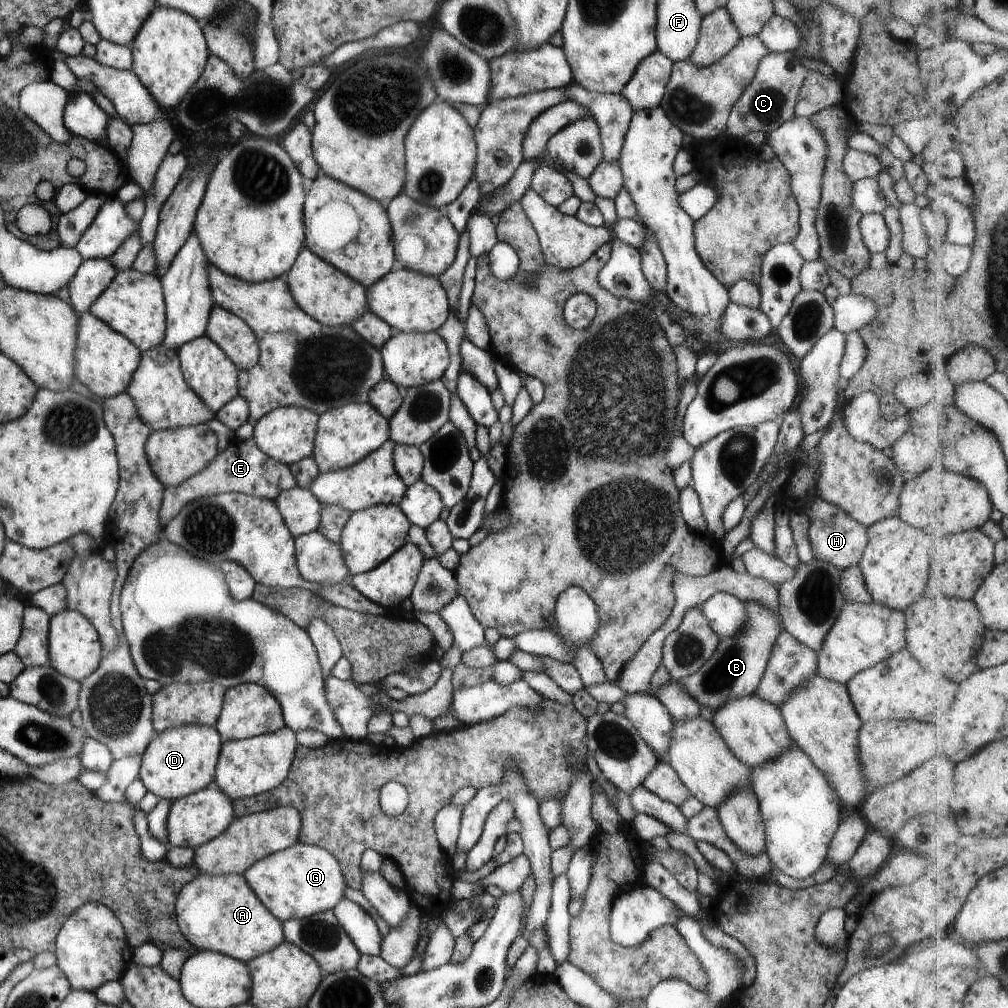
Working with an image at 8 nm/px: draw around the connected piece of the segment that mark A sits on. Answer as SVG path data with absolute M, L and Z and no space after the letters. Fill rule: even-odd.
M243 874L198 875L178 893L177 921L182 934L198 951L209 950L247 963L284 941L278 920L253 893Z

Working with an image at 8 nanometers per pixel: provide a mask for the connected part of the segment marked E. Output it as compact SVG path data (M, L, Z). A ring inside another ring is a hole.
M254 437L248 438L248 440L234 440L228 445L228 448L221 450L220 454L217 454L216 458L206 468L202 468L200 472L187 478L178 486L164 488L162 506L160 506L160 524L162 524L162 528L166 528L166 524L174 516L178 516L178 512L188 502L198 500L203 496L235 492L236 494L244 493L258 498L275 500L282 490L296 486L297 482L292 472L290 472L290 467L283 462L274 460L268 454L264 454L258 448Z

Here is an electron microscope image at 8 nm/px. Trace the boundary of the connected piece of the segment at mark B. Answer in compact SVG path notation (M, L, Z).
M744 600L744 604L746 604L744 614L748 618L744 630L736 632L734 636L730 634L722 638L714 654L706 660L698 672L680 679L680 686L690 694L690 698L694 698L700 704L699 708L718 710L722 703L727 704L730 700L753 694L764 676L776 639L784 630L779 612L772 612L764 608L764 604L754 600Z

